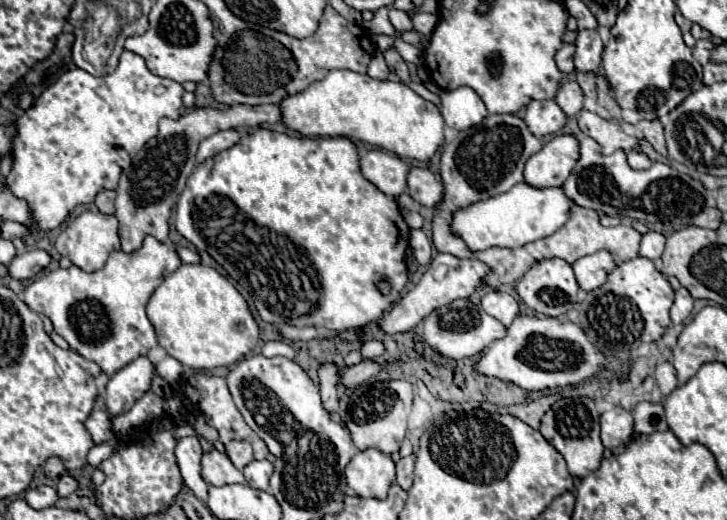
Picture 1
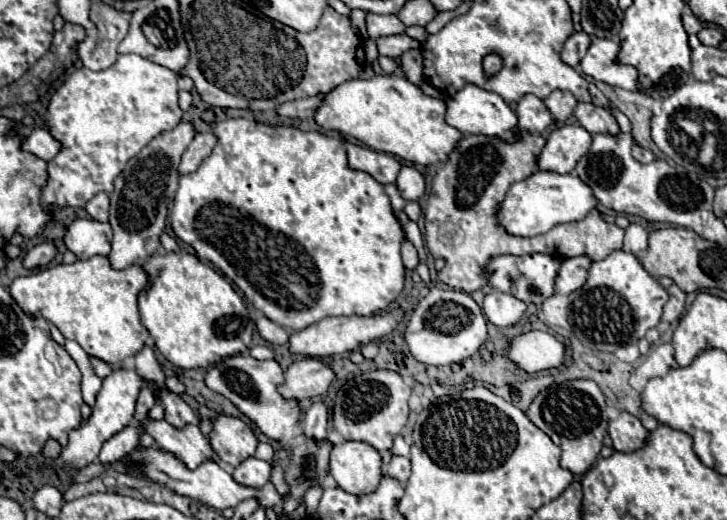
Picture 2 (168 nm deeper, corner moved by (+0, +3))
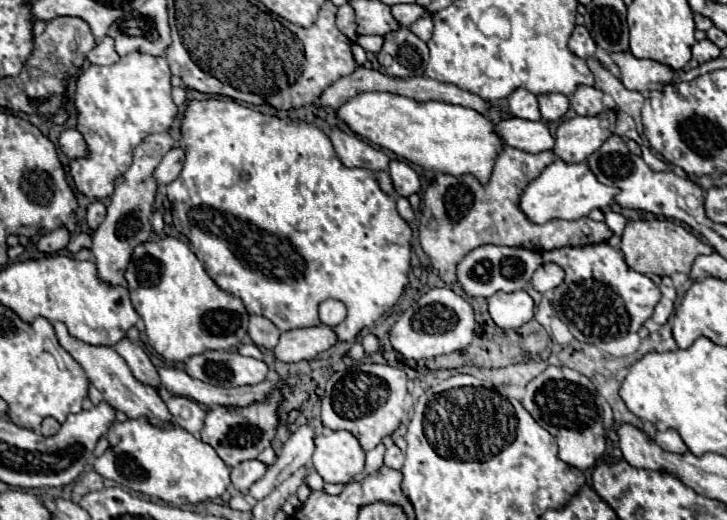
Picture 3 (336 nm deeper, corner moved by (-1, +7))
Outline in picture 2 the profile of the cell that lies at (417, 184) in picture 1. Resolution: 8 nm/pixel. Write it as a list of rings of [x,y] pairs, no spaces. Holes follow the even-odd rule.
[[[401,167],[397,177],[397,187],[407,201],[417,201],[425,195],[425,179],[415,167]]]

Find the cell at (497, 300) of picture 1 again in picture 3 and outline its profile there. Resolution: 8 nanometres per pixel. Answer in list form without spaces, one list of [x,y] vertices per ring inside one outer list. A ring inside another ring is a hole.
[[[526,291],[502,293],[488,299],[490,317],[502,329],[518,329],[534,317],[534,301]]]

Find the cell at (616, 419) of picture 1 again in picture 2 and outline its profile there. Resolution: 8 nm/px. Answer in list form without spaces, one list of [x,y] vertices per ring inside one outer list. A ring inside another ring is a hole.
[[[621,411],[617,419],[609,421],[609,435],[613,441],[613,449],[631,453],[639,449],[647,439],[647,429],[641,425],[641,421],[635,415],[629,415],[627,411]]]

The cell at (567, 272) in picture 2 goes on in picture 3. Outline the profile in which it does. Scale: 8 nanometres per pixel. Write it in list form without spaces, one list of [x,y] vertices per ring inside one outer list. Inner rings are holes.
[[[544,263],[542,267],[538,267],[538,271],[534,271],[534,279],[532,279],[532,287],[540,293],[546,293],[548,289],[554,289],[562,283],[564,279],[564,271],[556,265],[556,263]]]

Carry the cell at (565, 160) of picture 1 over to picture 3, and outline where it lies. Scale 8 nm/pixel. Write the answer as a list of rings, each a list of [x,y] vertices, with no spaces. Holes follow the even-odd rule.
[[[606,109],[592,117],[572,117],[560,123],[556,129],[554,153],[566,163],[586,161],[598,147],[614,133],[616,111]]]

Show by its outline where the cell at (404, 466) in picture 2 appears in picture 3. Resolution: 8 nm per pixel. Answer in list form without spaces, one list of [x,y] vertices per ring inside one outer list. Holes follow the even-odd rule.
[[[390,445],[384,455],[384,465],[392,469],[400,469],[404,465],[404,453],[396,445]]]

